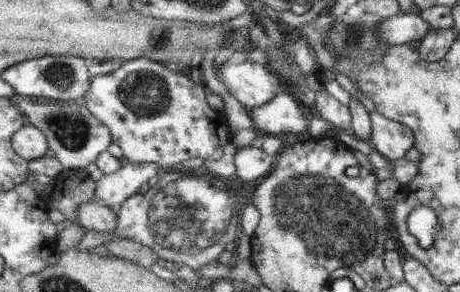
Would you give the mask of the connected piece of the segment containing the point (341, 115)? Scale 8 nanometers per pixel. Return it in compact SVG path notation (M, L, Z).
M327 89L318 91L312 96L311 105L324 120L330 122L337 128L349 132L352 128L352 112L350 106L340 102Z

